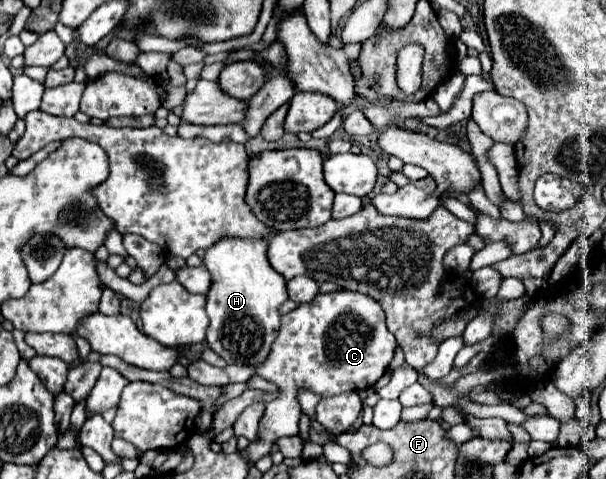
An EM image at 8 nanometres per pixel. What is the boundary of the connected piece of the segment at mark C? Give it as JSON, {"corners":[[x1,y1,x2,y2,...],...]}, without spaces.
{"corners":[[337,289,327,295,319,293,313,301,303,303,297,309,293,309,291,313,283,315,279,337,275,339,271,353,267,355,267,361,257,367,257,373,263,379,277,385,279,395,275,401,267,403,267,407,265,407,265,415,259,425,259,441,255,441,247,447,249,461,255,463,263,455,269,455,275,439,299,435,299,417,303,411,297,401,297,393,301,389,313,391,315,395,321,395,321,397,333,397,333,395,341,395,341,393,349,393,349,391,367,389,383,377,383,373,387,371,387,367,395,355,395,347,397,347,397,341,395,341,395,335,389,333,389,329,385,325,383,309,379,307,379,303,375,299,365,297,363,293,351,293,347,289]]}

